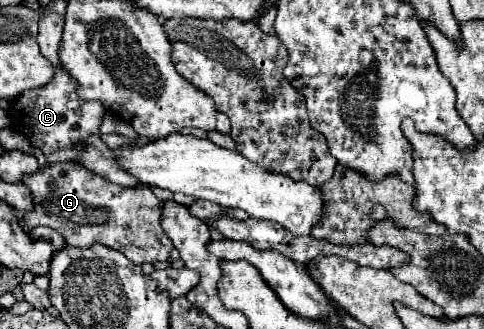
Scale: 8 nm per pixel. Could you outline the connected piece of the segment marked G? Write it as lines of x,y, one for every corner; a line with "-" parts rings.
69,162
45,166
31,178
23,178
23,184
27,184
35,198
35,210
23,216
29,230
39,224
49,226
71,246
91,246
99,242
123,252
139,266
165,262
173,250
171,240
159,226
161,200
147,186
139,186
139,190
115,186
85,166
71,166

